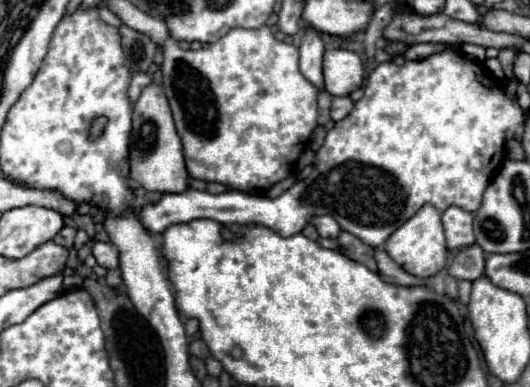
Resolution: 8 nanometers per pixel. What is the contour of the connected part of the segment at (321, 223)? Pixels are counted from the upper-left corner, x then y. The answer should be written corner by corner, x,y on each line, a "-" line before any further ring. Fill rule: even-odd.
314,215
310,219
310,225
316,227
316,231
318,231
320,237
332,237
332,239
336,239
338,233
340,233
338,223
332,217
328,217
328,215

